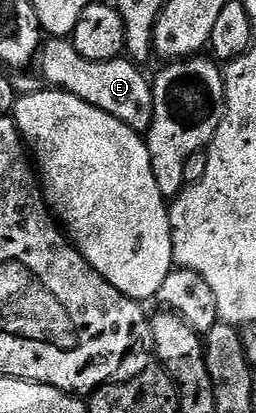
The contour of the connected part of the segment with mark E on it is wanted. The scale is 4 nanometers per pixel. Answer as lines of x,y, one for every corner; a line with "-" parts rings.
50,37
45,40
40,51
41,63
42,75
50,82
47,84
51,88
69,91
88,105
116,117
116,121
124,121
124,125
134,131
149,131
154,112
154,88
139,64
126,57
112,61
88,61
76,53
73,42
66,37

